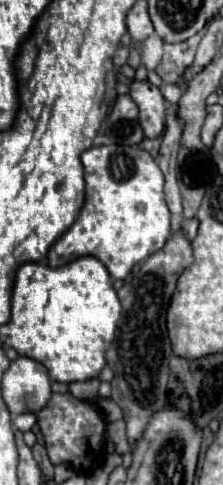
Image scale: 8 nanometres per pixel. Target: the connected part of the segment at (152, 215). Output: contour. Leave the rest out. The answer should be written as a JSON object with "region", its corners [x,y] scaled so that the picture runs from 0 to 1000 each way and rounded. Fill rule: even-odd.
{"region":[[[543,297],[408,301],[399,309],[363,318],[363,334],[381,342],[381,379],[390,379],[381,425],[354,437],[354,449],[336,454],[336,462],[220,511],[211,544],[247,553],[354,528],[426,528],[453,540],[471,540],[489,565],[516,577],[543,577],[587,561],[587,553],[614,540],[722,515],[749,491],[767,487],[767,437],[740,421],[731,359],[704,334],[686,330],[686,322],[659,309],[632,309],[614,301],[543,301]]]}

